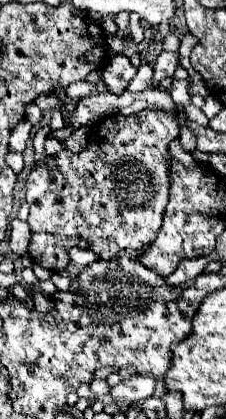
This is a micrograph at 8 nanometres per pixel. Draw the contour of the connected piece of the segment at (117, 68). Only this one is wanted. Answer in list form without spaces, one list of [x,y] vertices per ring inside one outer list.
[[[113,55],[107,59],[107,63],[103,67],[103,83],[109,87],[111,93],[121,95],[125,91],[127,83],[135,77],[135,73],[137,73],[137,67],[133,67],[129,57]]]

